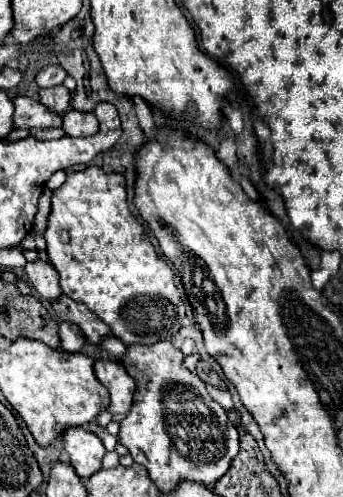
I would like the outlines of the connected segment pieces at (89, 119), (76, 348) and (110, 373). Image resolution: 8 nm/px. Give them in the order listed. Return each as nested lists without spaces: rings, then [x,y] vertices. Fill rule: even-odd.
[[[70,110],[68,114],[64,114],[64,124],[62,128],[66,130],[68,136],[94,136],[100,128],[96,116],[90,112],[76,112]]]
[[[60,322],[60,340],[62,340],[62,348],[66,352],[80,352],[80,348],[86,342],[80,328],[76,328],[76,324],[68,324],[68,322]]]
[[[96,360],[94,374],[110,392],[110,406],[106,410],[112,414],[126,414],[132,406],[136,384],[124,366],[118,360]]]

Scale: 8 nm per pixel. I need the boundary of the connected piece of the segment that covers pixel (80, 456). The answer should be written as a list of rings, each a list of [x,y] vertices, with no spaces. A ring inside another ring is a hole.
[[[68,428],[64,432],[64,450],[70,454],[70,464],[84,480],[102,468],[102,456],[106,454],[100,438],[88,428]]]

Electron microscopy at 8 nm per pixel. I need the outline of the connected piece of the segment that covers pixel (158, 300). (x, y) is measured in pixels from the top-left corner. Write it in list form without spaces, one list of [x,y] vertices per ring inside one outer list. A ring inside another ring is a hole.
[[[88,166],[80,172],[70,172],[66,182],[52,194],[52,212],[48,216],[48,228],[44,234],[48,242],[48,256],[52,266],[60,274],[60,286],[64,294],[76,302],[82,302],[104,324],[112,328],[112,334],[126,346],[130,344],[154,344],[172,338],[186,316],[184,300],[174,282],[174,270],[164,262],[152,242],[144,238],[144,226],[132,216],[126,204],[126,180],[118,172],[104,172],[98,166]]]

